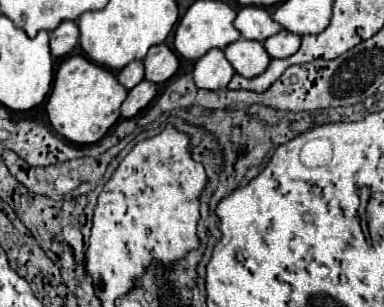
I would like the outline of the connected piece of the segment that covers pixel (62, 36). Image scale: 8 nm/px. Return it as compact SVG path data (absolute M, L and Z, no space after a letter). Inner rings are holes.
M61 22L51 32L51 56L53 58L67 56L77 46L77 40L79 40L77 24L75 22Z

